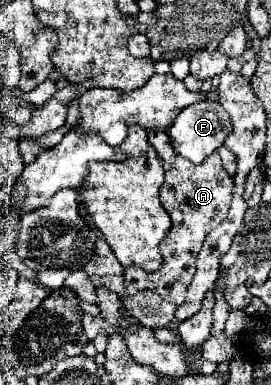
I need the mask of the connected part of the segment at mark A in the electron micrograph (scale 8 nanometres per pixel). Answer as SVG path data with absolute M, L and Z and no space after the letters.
M149 131L149 143L155 147L155 151L163 157L163 169L165 169L165 183L161 185L159 197L161 205L165 211L171 215L173 227L167 233L167 237L161 241L161 257L163 257L163 267L155 273L148 273L138 266L124 268L125 285L127 291L133 295L143 289L151 289L159 293L165 301L173 305L183 305L187 285L193 279L195 273L195 259L199 255L199 249L203 241L207 239L209 231L223 221L227 215L229 203L231 203L231 177L221 165L221 159L217 153L207 157L201 165L193 165L187 161L183 155L175 151L171 145L171 137L165 131Z

